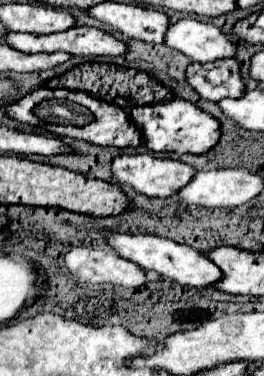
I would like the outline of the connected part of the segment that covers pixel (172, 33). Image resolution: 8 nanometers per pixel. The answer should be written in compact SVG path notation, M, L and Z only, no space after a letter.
M191 17L179 19L169 27L165 45L185 53L195 63L233 57L237 51L235 43L221 29Z

